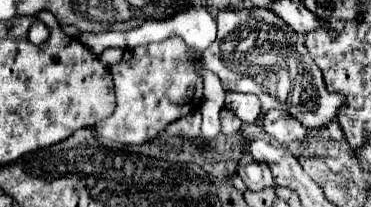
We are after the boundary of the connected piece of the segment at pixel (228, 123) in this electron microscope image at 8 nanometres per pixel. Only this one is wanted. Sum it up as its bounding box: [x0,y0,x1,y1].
[220,108,242,134]

